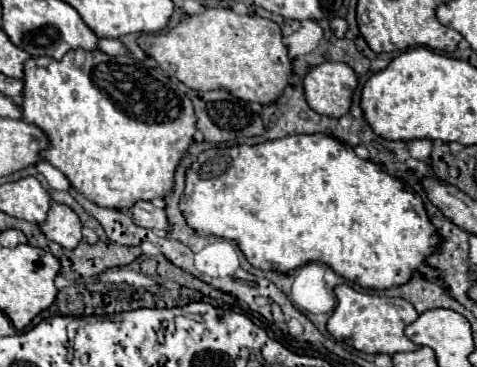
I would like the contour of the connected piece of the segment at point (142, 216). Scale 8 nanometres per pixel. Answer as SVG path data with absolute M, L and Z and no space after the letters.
M138 201L138 203L134 203L130 207L130 217L140 227L166 231L166 215L162 215L162 209L154 207L150 201Z

